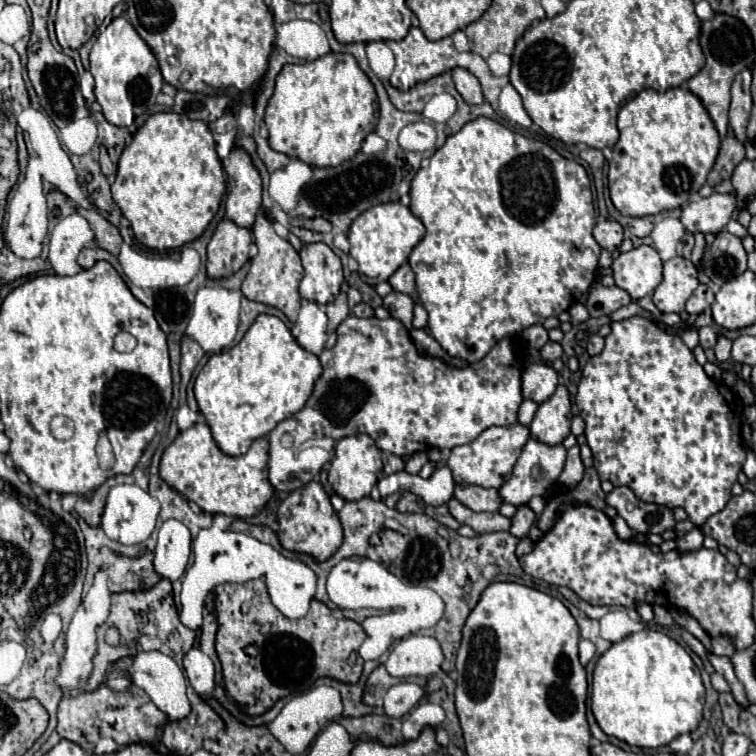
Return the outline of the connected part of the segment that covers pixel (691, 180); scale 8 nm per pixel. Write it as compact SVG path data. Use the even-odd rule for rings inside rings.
M674 87L664 93L658 93L654 89L644 89L620 109L618 129L620 129L620 139L614 145L608 189L614 207L622 215L630 215L630 217L656 215L688 203L706 183L706 177L720 149L720 137L704 105L694 93L682 87Z

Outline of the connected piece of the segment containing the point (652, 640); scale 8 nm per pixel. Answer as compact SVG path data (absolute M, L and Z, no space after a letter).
M646 627L614 643L606 653L598 657L594 667L590 707L600 729L606 735L618 737L632 747L656 749L668 745L674 737L682 733L692 733L698 727L704 709L704 685L700 679L700 671L696 669L692 657L682 645L664 635L662 631Z

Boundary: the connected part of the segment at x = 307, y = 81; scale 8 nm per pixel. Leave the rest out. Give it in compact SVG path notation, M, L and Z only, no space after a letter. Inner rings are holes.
M328 53L316 61L300 65L284 65L276 77L274 95L268 101L264 123L270 131L270 147L292 159L300 159L312 167L336 167L346 159L352 159L368 133L376 129L380 109L376 91L358 61L348 53Z

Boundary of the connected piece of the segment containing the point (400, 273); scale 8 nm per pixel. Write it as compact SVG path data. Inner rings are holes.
M404 263L390 279L388 283L392 285L394 291L398 293L412 293L414 291L414 271L410 269L408 263Z

